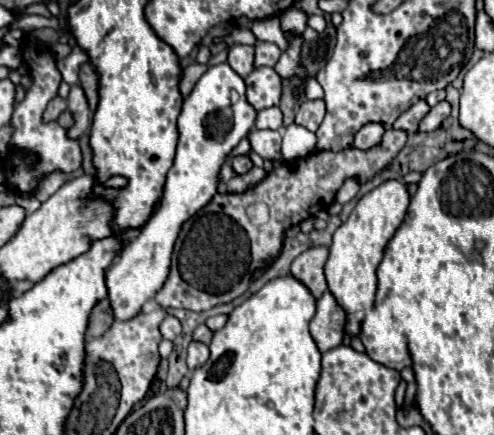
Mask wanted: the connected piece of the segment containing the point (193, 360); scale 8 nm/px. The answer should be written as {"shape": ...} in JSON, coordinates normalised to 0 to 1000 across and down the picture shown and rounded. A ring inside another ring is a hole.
{"shape":[[[389,782],[385,795],[381,795],[381,846],[393,851],[409,837],[417,837],[425,823],[425,809],[421,809],[421,795],[413,786],[397,786]]]}

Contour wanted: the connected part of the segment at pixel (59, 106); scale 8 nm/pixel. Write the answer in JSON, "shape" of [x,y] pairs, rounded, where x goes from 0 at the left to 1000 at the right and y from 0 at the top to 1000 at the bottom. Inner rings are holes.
{"shape":[[[113,221],[113,225],[105,225],[105,230],[97,234],[85,276],[89,276],[89,280],[105,280],[105,276],[113,276],[130,253],[134,253],[134,230],[126,230],[121,221]]]}

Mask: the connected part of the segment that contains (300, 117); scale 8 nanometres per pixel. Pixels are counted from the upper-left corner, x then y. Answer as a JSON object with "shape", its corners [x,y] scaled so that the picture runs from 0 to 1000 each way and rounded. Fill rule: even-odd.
{"shape":[[[615,230],[603,262],[599,262],[599,271],[595,271],[595,285],[615,290],[628,303],[640,303],[640,294],[648,290],[656,262],[660,262],[656,230]]]}

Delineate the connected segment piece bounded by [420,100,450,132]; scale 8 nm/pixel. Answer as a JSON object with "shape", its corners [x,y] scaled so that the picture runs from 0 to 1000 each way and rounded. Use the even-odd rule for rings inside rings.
{"shape":[[[903,230],[891,234],[891,239],[883,239],[883,244],[858,267],[858,276],[850,280],[850,303],[874,303],[874,299],[883,299],[883,294],[891,290],[891,280],[907,271],[907,262],[911,262],[911,239],[907,239]]]}

